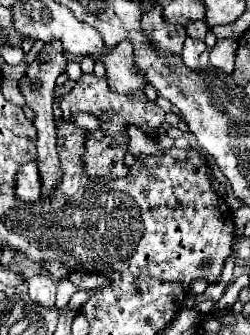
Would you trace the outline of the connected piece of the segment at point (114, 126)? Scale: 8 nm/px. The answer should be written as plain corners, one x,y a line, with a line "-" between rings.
83,73
81,79
75,83
75,87
69,93
63,95
61,111
63,111
65,121
73,121
77,113
89,113
89,115
93,115
101,121
101,127
97,131
87,131
85,153
81,157
81,161
85,165
85,175
91,177
91,179
93,177
107,177
107,179
127,177
129,169
123,161
125,155
127,155
127,147
129,147
127,127
135,125
143,133
153,137
157,133
157,129
161,127
161,123
165,121
165,111
161,107
157,107
153,101
149,101
143,91
129,93
129,95
115,93
115,91
109,89
105,77
99,79
93,73
91,75

